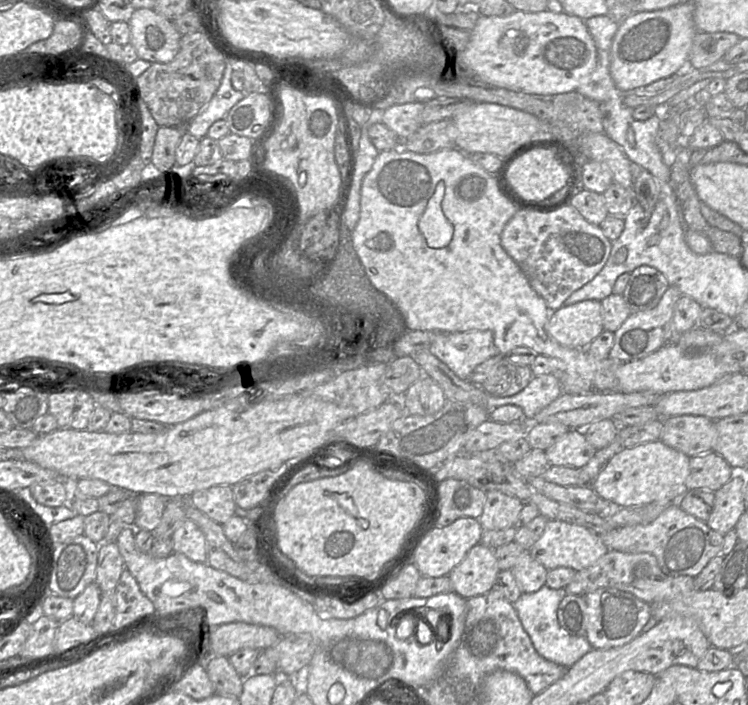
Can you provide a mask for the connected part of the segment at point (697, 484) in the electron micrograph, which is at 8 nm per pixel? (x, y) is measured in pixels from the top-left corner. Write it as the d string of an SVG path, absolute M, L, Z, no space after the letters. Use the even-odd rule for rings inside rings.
M714 451L690 458L686 490L717 491L732 478L732 467Z

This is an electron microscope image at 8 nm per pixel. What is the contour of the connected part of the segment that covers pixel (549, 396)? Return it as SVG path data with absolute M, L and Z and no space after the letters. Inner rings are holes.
M554 374L533 376L530 383L519 393L509 397L487 395L487 409L499 406L515 405L524 413L524 420L529 421L542 409L550 405L562 394L558 377Z

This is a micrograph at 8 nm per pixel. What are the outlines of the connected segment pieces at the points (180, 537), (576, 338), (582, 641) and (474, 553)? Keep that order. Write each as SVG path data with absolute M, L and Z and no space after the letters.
M186 518L172 534L171 539L175 553L184 554L195 562L207 562L207 542L204 533L192 520Z
M585 300L550 312L546 331L562 346L586 349L604 331L601 301Z
M544 585L536 592L522 593L513 606L537 653L548 661L569 668L593 648L585 636L570 635L559 625L557 608L566 594L564 588L552 589Z
M481 543L473 546L448 575L452 591L465 599L491 591L500 572L494 550Z

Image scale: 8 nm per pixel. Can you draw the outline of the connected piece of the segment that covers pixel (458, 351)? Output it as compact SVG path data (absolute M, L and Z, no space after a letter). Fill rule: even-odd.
M482 330L438 333L429 351L460 379L469 381L479 364L499 354L492 332Z

